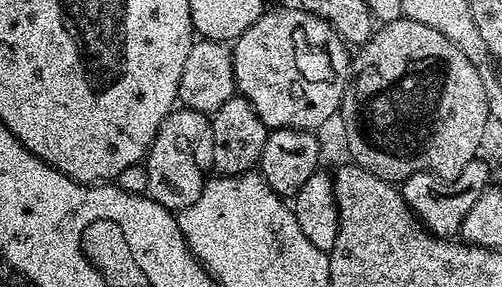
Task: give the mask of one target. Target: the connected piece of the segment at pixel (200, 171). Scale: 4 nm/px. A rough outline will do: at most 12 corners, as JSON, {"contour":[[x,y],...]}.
{"contour":[[170,111],[143,163],[149,198],[175,213],[213,168],[204,112]]}

